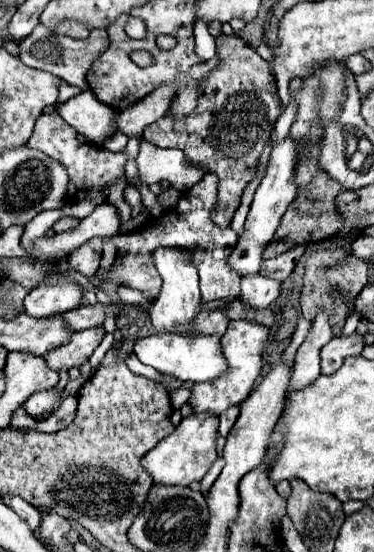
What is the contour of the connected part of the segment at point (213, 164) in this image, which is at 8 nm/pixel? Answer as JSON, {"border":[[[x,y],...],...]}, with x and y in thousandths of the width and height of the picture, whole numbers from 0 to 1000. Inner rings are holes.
{"border":[[[580,63],[575,78],[586,118],[532,158],[521,205],[505,205],[489,219],[457,219],[457,212],[436,208],[388,234],[382,252],[420,266],[484,270],[505,295],[586,321],[580,371],[564,382],[564,397],[586,411],[612,411],[655,339],[687,317],[698,277],[719,263],[735,219],[762,194],[746,183],[741,154],[714,111],[682,89],[660,85],[650,71],[607,63]]]}

